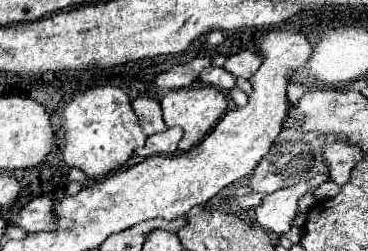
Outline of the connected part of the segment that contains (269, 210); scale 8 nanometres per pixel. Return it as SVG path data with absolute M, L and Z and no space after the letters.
M329 172L317 174L311 180L281 188L279 192L271 192L263 198L263 204L255 208L255 220L261 228L275 232L275 234L285 234L291 228L291 220L297 214L297 204L299 198L305 194L313 194L319 184L329 180Z

